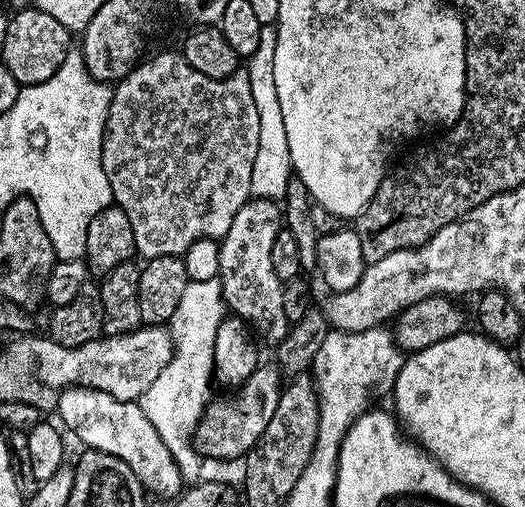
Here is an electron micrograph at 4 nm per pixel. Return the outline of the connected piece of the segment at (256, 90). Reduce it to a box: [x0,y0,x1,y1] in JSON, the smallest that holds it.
[245,25,293,200]

